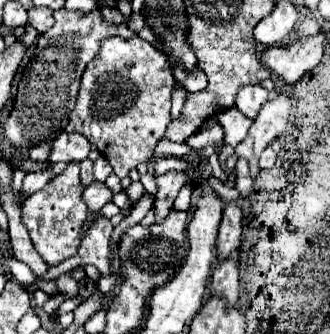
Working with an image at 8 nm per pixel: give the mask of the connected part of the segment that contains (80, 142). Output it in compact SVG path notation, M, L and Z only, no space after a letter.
M61 133L53 141L53 149L49 155L51 163L65 161L65 163L79 163L89 155L89 141L81 133Z

